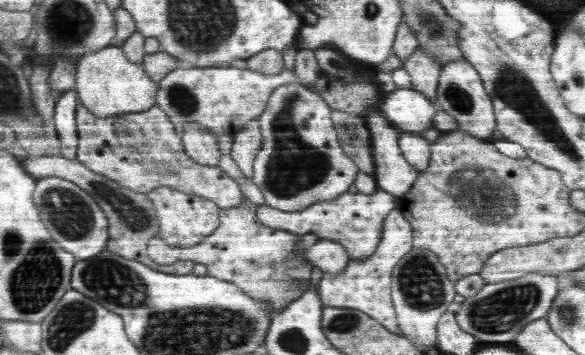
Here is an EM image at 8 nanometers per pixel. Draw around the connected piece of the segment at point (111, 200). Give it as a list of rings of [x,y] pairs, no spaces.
[[[50,156],[50,158],[38,158],[38,160],[22,161],[26,164],[26,172],[36,180],[44,179],[47,176],[57,176],[73,181],[80,188],[90,193],[94,200],[100,205],[102,212],[108,217],[109,243],[107,250],[118,253],[120,257],[127,260],[135,260],[157,269],[158,272],[170,273],[173,275],[185,275],[192,273],[194,263],[190,261],[178,261],[169,265],[161,265],[154,262],[148,255],[148,245],[151,239],[160,235],[160,221],[157,219],[157,209],[154,208],[150,197],[145,193],[134,192],[134,189],[126,188],[118,181],[102,176],[86,168],[78,160],[68,160],[64,156]]]

